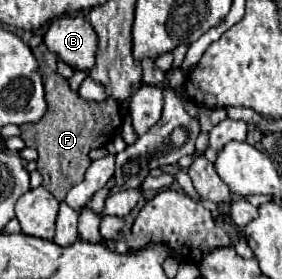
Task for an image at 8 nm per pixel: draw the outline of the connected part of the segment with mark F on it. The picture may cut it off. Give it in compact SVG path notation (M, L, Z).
M43 43L37 49L33 49L33 55L39 63L41 79L45 85L47 113L41 121L37 121L33 125L23 125L21 137L27 147L37 149L37 153L39 153L37 171L49 181L47 189L53 193L53 197L63 201L65 195L83 181L83 175L91 163L89 151L97 149L113 139L117 127L121 125L121 113L119 113L119 107L115 103L111 103L109 99L101 101L101 103L87 101L89 109L85 109L85 99L81 99L77 91L71 91L65 77L55 73L57 57Z

